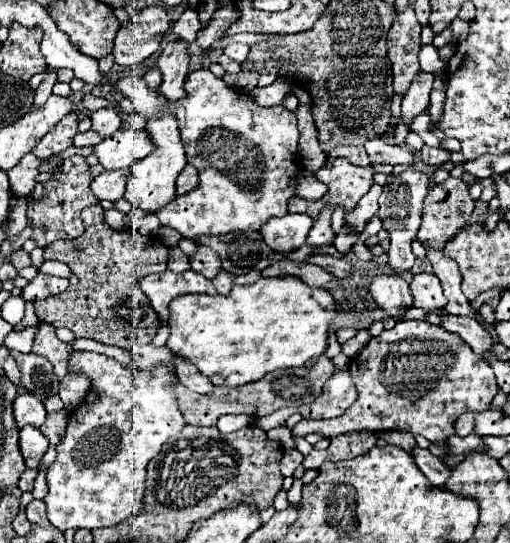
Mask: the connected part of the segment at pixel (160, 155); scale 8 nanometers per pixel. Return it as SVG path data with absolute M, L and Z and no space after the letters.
M166 112L162 116L152 116L146 120L146 132L152 140L152 144L156 146L152 154L148 154L146 158L142 158L140 162L136 162L132 166L130 178L128 178L128 190L126 190L126 198L130 200L130 204L136 208L144 208L146 212L156 212L158 208L162 208L164 204L168 204L174 196L176 196L176 178L182 172L182 168L186 166L186 152L180 140L180 132L178 132L178 120L174 114Z

